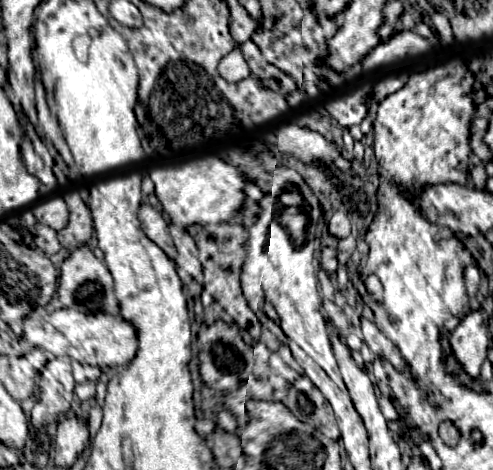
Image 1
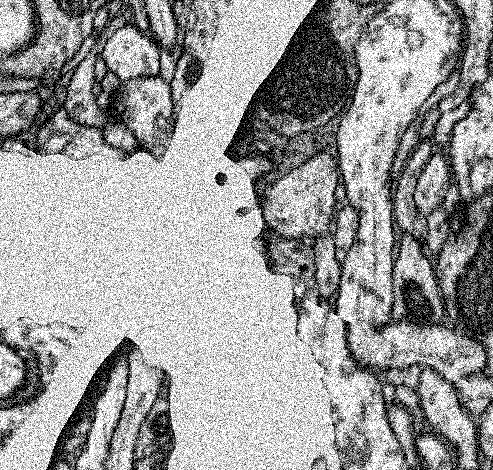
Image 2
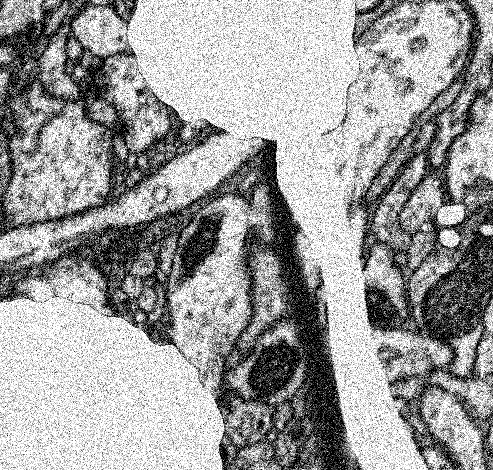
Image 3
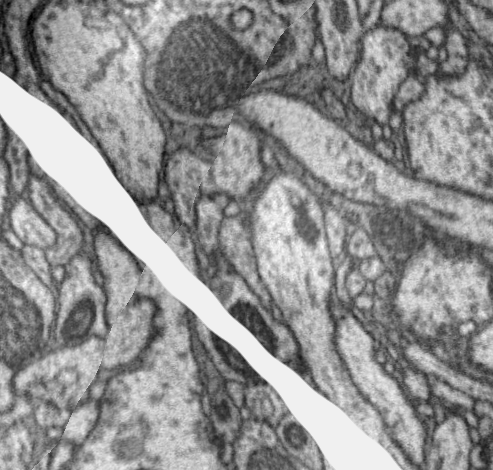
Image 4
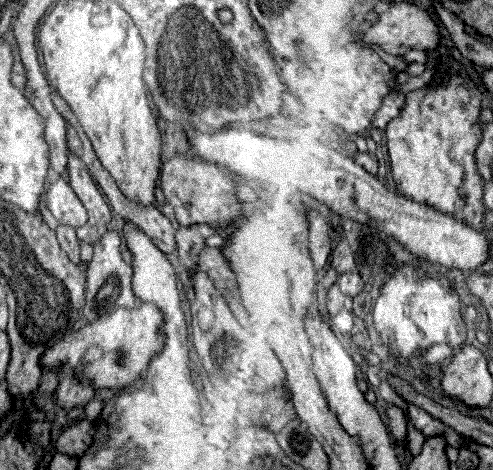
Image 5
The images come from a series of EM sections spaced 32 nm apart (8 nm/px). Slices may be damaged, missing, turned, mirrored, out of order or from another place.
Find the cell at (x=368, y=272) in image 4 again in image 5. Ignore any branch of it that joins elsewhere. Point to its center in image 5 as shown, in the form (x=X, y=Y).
(x=351, y=284)

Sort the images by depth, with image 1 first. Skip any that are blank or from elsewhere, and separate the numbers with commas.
1, 2, 3, 4, 5

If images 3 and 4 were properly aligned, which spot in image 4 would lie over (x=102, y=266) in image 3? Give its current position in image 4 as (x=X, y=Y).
(x=406, y=247)

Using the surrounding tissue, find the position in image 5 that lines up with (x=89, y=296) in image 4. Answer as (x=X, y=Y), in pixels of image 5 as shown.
(x=115, y=272)

